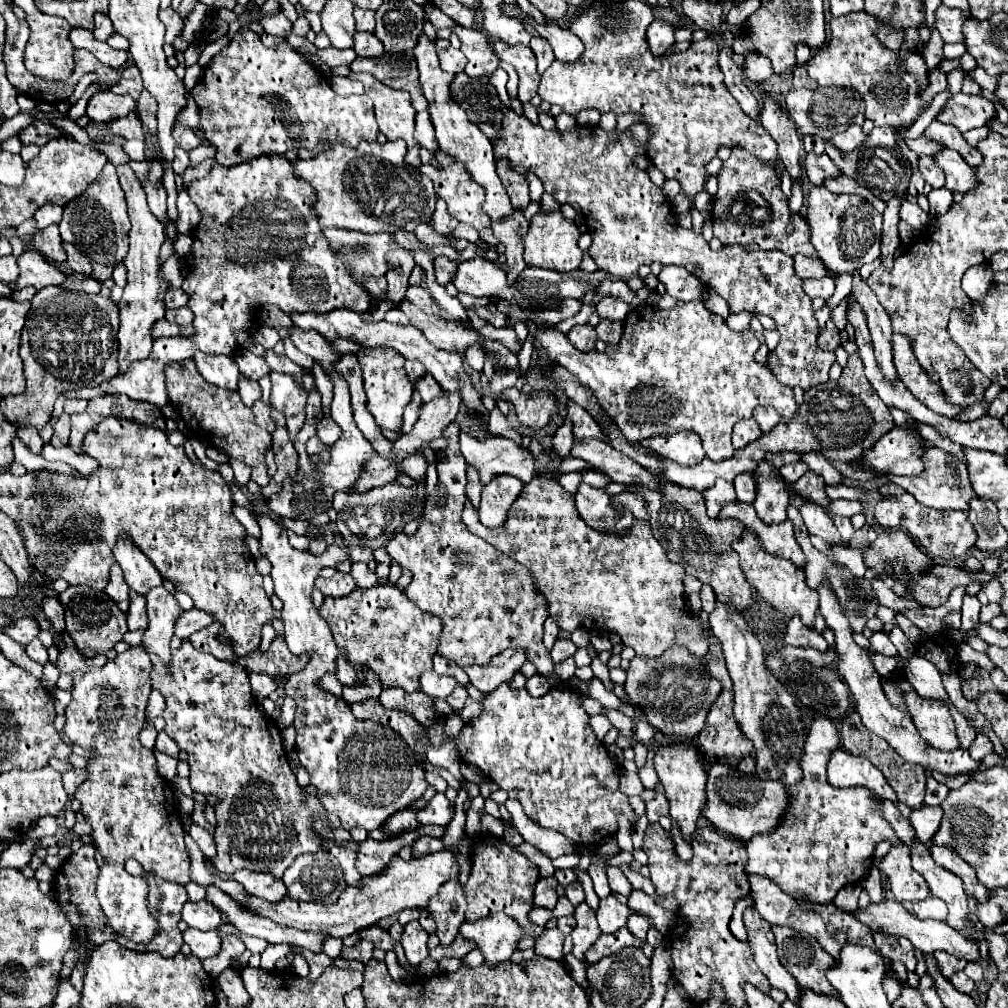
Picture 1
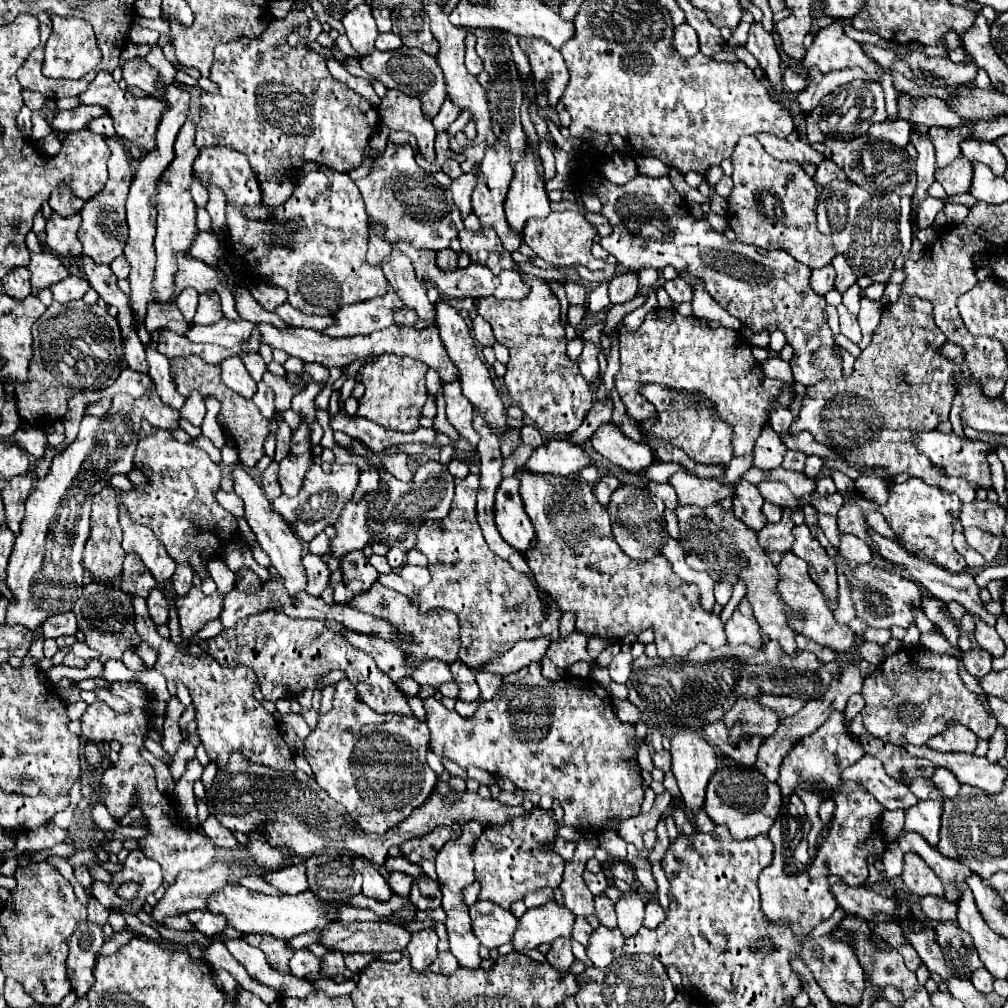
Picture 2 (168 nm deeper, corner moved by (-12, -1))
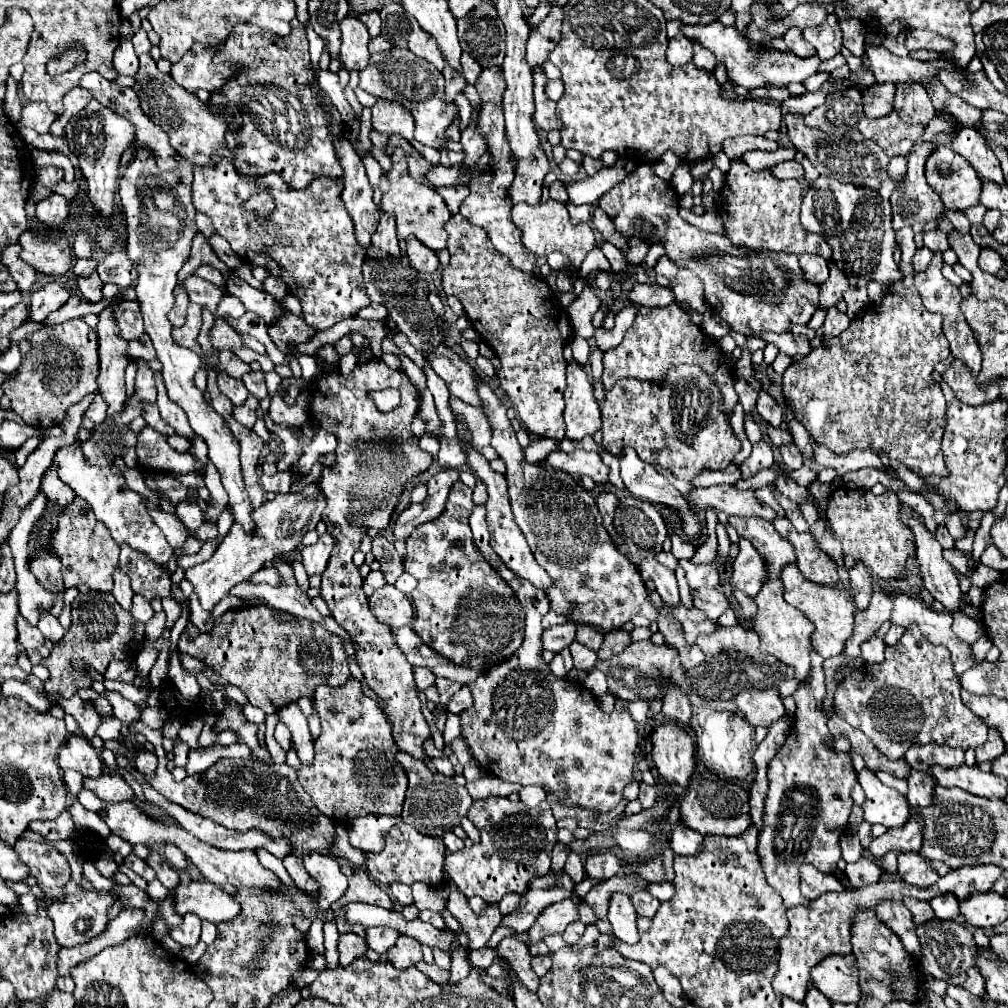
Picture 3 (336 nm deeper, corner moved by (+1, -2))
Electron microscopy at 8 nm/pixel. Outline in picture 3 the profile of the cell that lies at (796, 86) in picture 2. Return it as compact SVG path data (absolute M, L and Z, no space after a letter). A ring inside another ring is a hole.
M818 72L807 78L803 84L806 87L807 91L814 92L819 89L819 87L821 87L821 85L829 79L829 77L829 72Z

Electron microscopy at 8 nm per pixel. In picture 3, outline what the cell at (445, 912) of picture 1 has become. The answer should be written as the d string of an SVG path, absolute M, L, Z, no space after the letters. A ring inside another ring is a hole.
M459 947L459 949L453 951L453 955L451 955L451 961L453 961L451 963L451 977L449 977L451 983L459 983L461 979L465 979L469 975L471 967L467 965L465 955L467 955L467 949L465 947Z

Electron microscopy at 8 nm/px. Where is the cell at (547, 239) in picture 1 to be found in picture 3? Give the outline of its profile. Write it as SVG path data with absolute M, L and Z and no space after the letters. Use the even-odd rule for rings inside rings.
M549 199L547 203L539 205L527 205L527 203L517 203L513 207L513 223L523 231L523 245L535 255L535 257L547 257L553 251L559 251L567 255L573 265L581 265L587 253L595 247L595 235L589 227L589 223L579 223L573 225L567 205Z

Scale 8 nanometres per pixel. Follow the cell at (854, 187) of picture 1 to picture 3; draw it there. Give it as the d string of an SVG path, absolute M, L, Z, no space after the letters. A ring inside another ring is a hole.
M785 161L779 163L775 167L769 167L769 171L777 177L777 179L797 179L803 181L803 167L797 161Z

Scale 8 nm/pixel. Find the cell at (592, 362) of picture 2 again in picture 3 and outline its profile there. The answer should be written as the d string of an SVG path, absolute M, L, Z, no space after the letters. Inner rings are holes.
M569 361L567 389L565 389L565 423L567 437L573 441L593 435L601 429L601 411L593 395L593 387L587 379L585 367L577 361Z

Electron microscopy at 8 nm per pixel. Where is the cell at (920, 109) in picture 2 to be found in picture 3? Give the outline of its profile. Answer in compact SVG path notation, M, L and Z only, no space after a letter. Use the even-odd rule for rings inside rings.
M875 83L871 87L863 89L863 111L865 117L877 119L881 115L889 115L893 109L893 97L895 97L895 85L893 83Z

